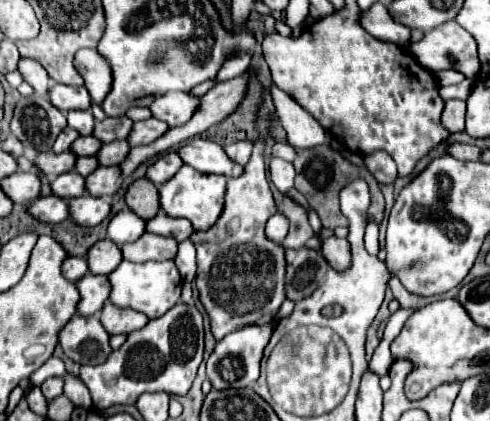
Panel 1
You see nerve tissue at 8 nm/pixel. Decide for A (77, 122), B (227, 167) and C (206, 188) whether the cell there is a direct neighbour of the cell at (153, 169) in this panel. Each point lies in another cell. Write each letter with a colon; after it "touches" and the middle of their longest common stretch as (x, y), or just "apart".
A: apart
B: touches (178, 155)
C: touches (171, 177)

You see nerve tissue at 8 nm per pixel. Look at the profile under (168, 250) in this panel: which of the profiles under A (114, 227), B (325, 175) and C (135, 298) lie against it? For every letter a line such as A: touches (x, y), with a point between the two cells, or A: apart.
A: touches (133, 241)
B: apart
C: touches (147, 260)

